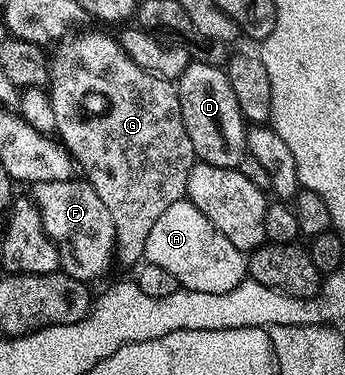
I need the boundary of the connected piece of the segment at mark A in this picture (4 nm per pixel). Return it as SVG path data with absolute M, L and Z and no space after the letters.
M186 198L174 202L174 206L169 206L158 222L154 222L150 238L146 238L144 260L174 274L180 288L198 290L202 294L226 294L241 284L248 271L245 253L240 252L238 246L234 246L234 242L230 242L202 210Z

